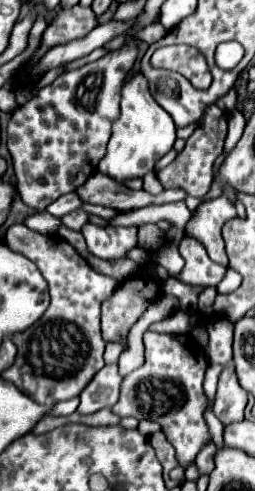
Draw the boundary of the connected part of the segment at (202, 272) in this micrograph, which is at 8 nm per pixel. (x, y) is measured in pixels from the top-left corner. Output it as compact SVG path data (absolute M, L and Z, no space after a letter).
M185 234L178 245L178 250L186 260L186 266L180 272L178 280L186 284L196 284L196 286L218 286L218 282L224 278L228 268L212 262L204 246L196 238L190 238Z

